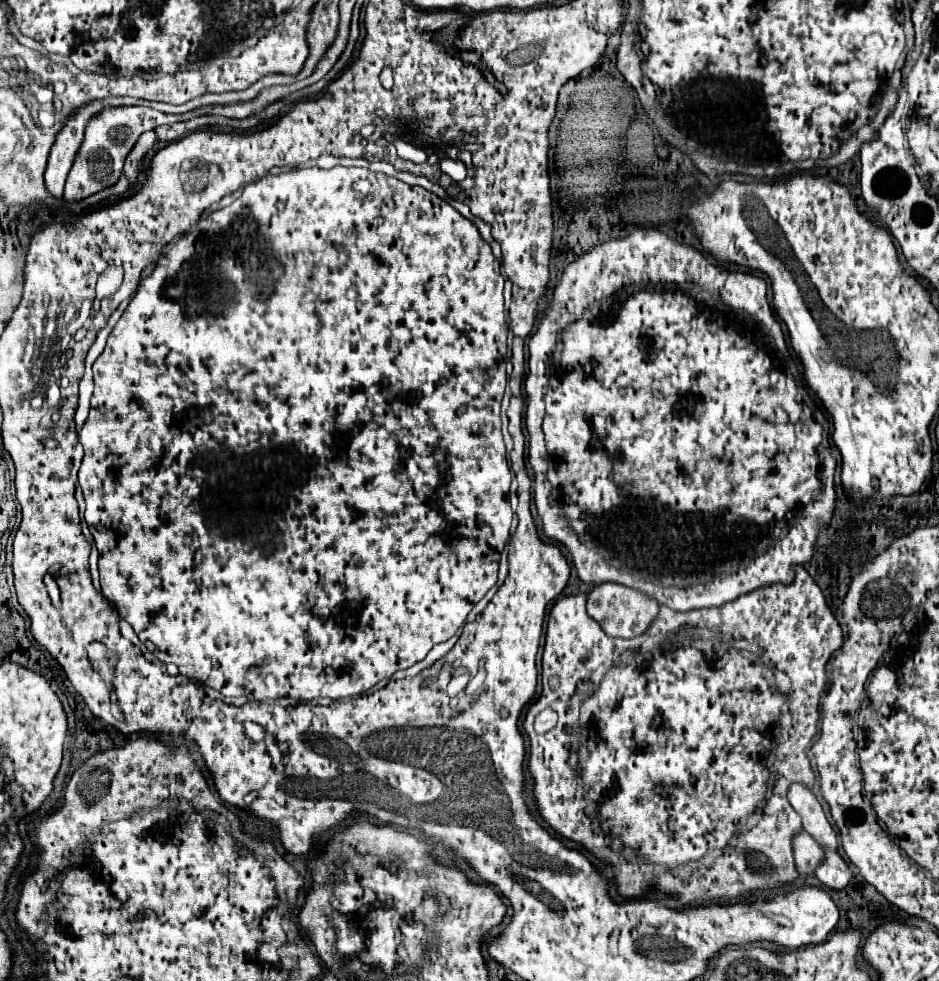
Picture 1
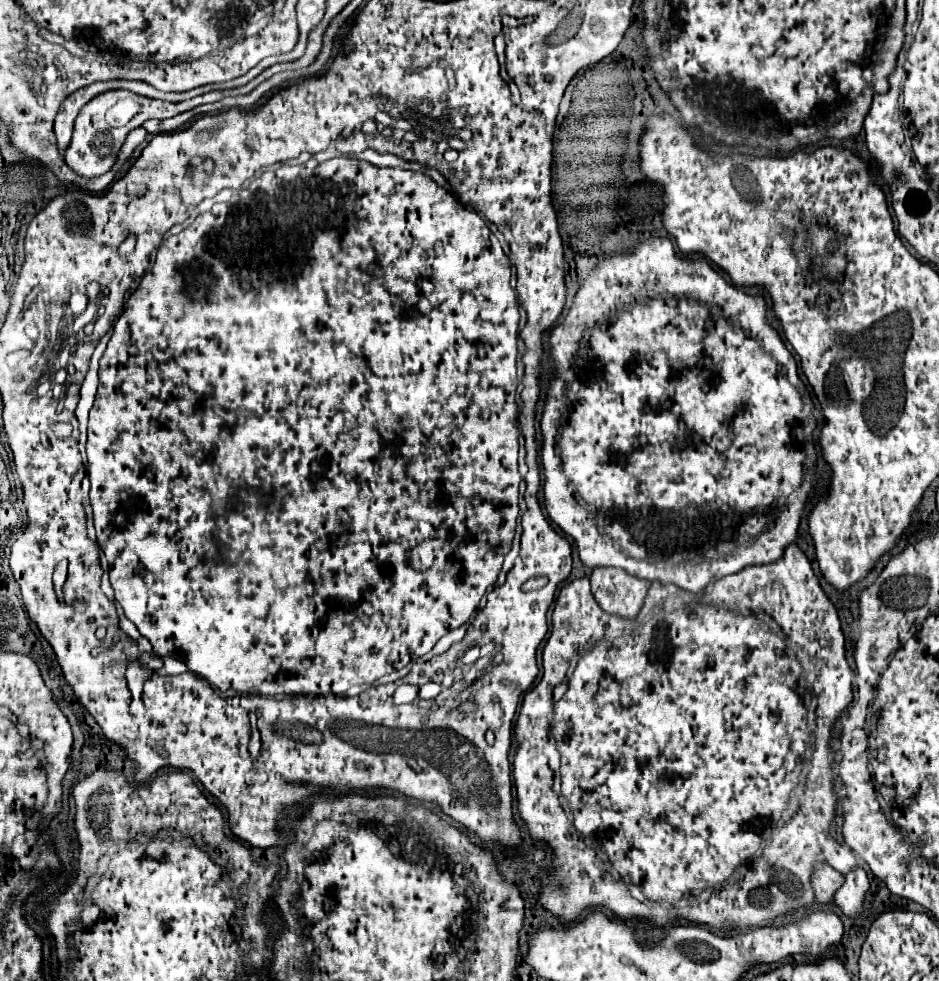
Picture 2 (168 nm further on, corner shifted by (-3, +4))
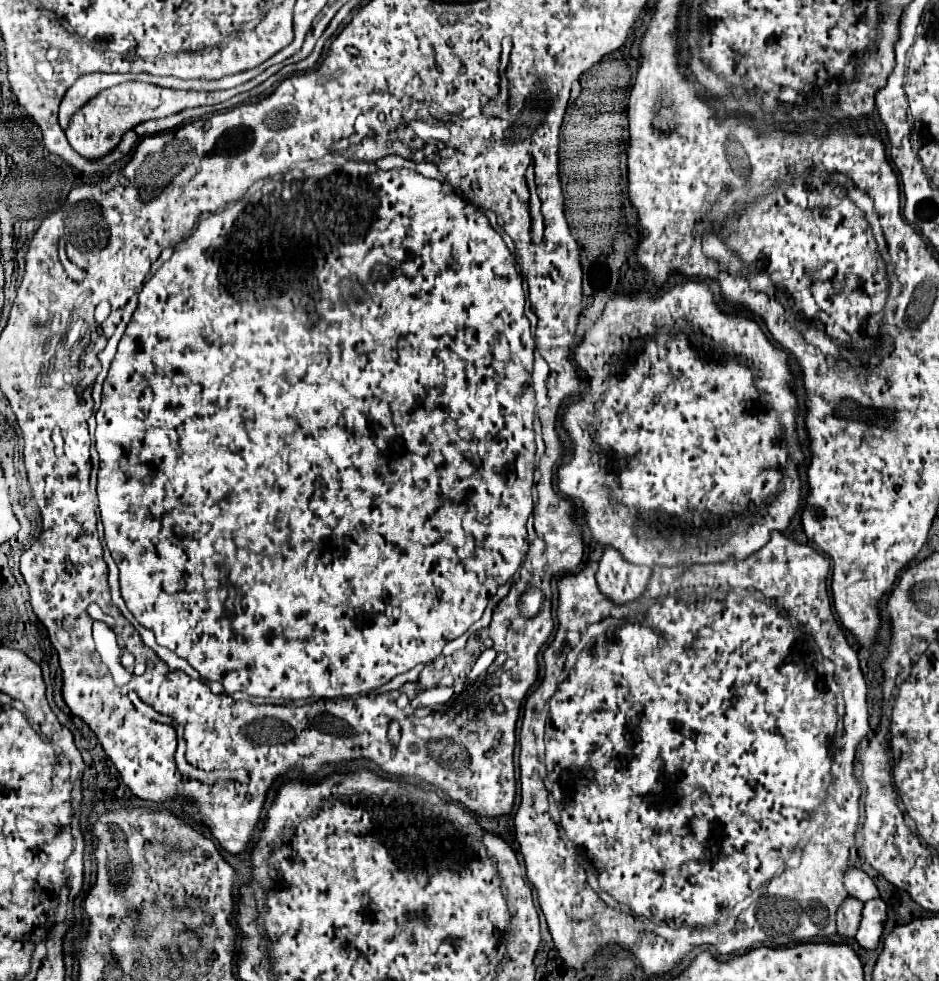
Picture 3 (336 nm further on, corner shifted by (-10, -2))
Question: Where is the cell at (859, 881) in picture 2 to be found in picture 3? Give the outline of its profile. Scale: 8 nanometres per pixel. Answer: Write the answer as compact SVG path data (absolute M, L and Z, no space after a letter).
M881 898L865 902L863 908L863 920L861 926L857 930L857 942L861 948L865 950L875 950L881 934L883 934L883 924L887 920L887 912L885 912L885 902Z

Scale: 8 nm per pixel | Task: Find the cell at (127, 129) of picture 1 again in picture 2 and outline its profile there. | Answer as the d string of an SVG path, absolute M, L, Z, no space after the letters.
M126 90L104 92L104 94L96 96L94 100L90 100L80 110L80 116L76 118L76 124L74 124L72 142L68 146L68 152L66 152L64 160L78 176L98 178L98 176L106 174L116 164L118 152L120 152L126 136L132 130L142 126L146 120L172 118L180 112L192 110L194 106L196 106L194 98L188 100L188 102L172 104L172 102L160 102L160 100L150 100L150 98L144 98L144 96L136 96L136 94L126 92Z

